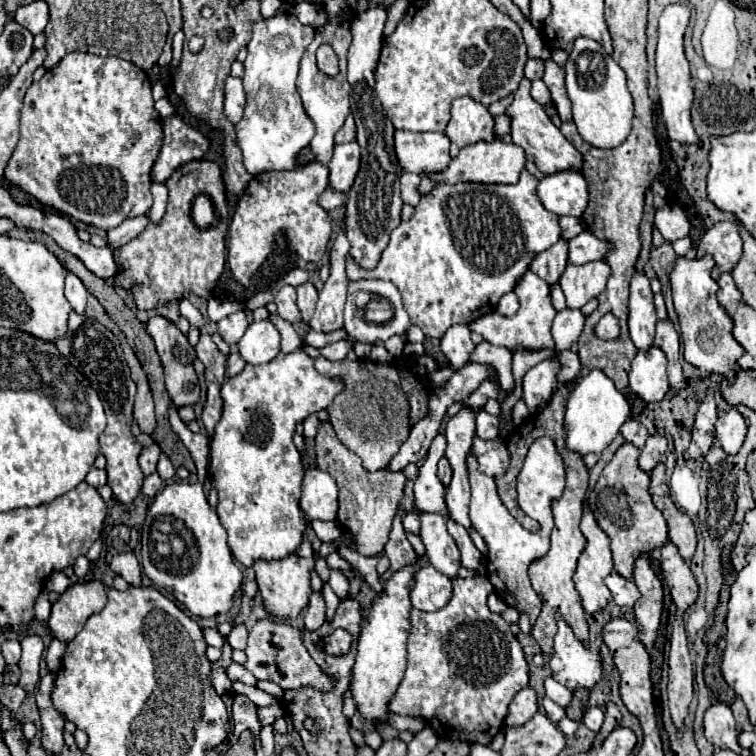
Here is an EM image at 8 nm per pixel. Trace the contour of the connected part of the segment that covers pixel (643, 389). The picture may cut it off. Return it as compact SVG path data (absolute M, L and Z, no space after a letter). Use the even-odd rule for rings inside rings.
M658 346L646 352L638 352L632 360L632 370L628 374L630 390L638 394L644 402L660 402L670 386L666 376L666 356Z

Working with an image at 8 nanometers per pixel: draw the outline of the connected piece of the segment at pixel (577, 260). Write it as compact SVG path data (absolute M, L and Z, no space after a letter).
M584 230L576 238L570 240L568 260L572 264L586 264L592 260L602 260L608 254L608 242L592 236L592 232Z

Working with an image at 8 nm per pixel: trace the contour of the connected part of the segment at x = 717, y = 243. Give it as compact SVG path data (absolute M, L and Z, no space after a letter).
M718 222L714 224L698 242L696 258L710 254L716 262L716 270L720 274L732 272L742 256L742 240L734 222Z

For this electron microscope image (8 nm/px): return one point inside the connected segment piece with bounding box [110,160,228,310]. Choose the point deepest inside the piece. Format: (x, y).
(169, 259)

